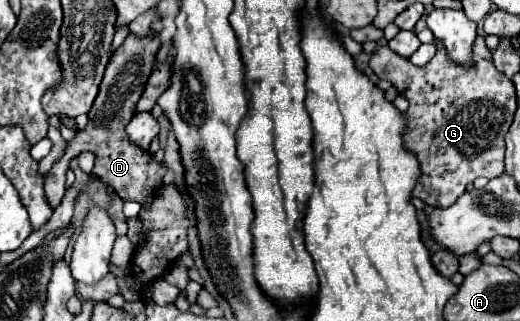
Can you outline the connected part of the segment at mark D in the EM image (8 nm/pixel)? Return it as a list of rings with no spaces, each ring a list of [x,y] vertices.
[[[148,32],[146,36],[128,34],[124,44],[112,54],[104,80],[100,84],[100,92],[94,100],[92,110],[88,112],[88,124],[84,130],[76,134],[66,146],[64,156],[50,168],[46,174],[46,198],[50,200],[50,206],[56,208],[64,196],[64,182],[68,164],[74,156],[78,156],[84,150],[90,150],[96,154],[94,174],[100,178],[102,184],[112,188],[122,200],[136,200],[140,204],[146,204],[154,196],[154,186],[162,182],[166,174],[166,164],[158,162],[148,150],[138,148],[136,144],[130,144],[130,138],[126,136],[126,124],[134,116],[134,108],[142,96],[142,88],[146,86],[146,80],[150,78],[150,72],[156,62],[156,52],[160,50],[160,36],[156,32]]]

